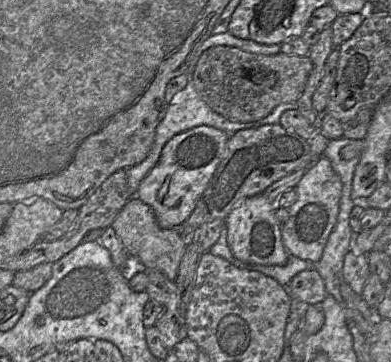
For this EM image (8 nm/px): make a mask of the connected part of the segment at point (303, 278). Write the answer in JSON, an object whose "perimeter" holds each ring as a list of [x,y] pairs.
{"perimeter":[[[314,268],[295,275],[284,288],[291,300],[299,300],[308,305],[320,305],[327,296],[324,281]]]}

